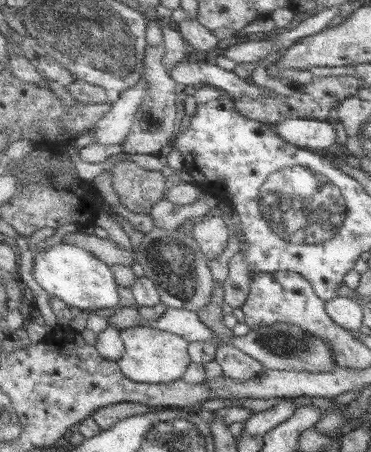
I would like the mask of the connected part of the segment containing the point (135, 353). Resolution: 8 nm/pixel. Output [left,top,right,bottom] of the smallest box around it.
[119,324,190,384]

